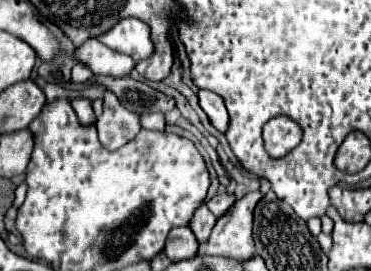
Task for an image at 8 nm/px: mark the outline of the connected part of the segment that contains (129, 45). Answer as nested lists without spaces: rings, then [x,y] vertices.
[[[134,17],[120,19],[116,27],[110,27],[108,31],[104,31],[104,35],[98,35],[96,39],[112,47],[114,51],[132,55],[134,61],[150,57],[154,49],[150,41],[150,27]]]

